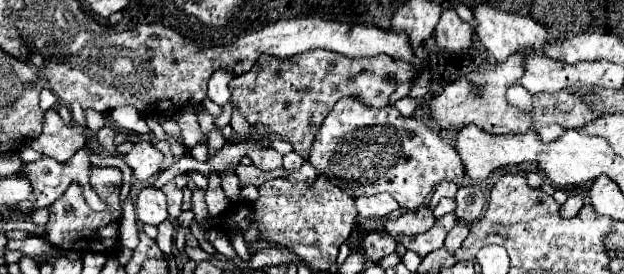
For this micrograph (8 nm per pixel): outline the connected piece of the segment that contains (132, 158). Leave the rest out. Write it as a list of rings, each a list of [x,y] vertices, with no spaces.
[[[139,141],[131,149],[131,153],[123,155],[123,161],[131,167],[135,179],[147,181],[159,173],[159,165],[163,161],[163,155],[149,141]]]

